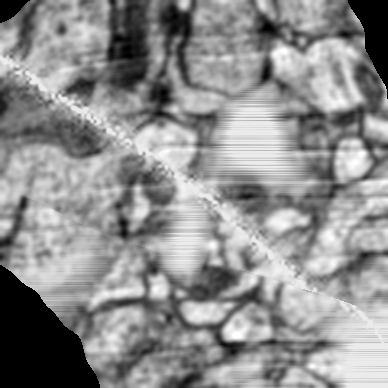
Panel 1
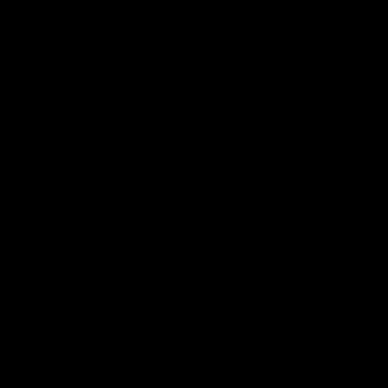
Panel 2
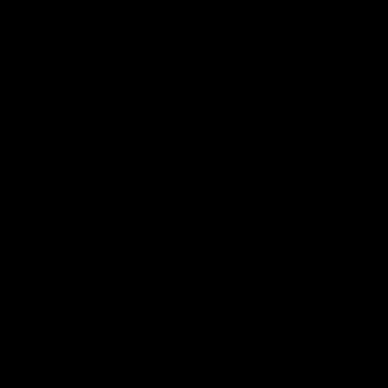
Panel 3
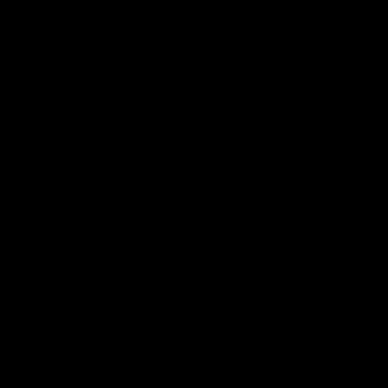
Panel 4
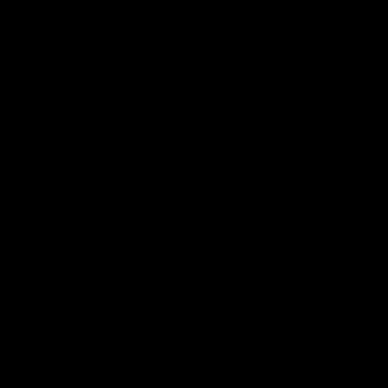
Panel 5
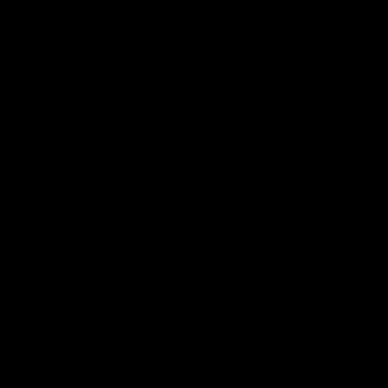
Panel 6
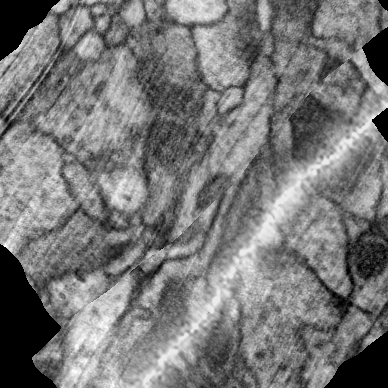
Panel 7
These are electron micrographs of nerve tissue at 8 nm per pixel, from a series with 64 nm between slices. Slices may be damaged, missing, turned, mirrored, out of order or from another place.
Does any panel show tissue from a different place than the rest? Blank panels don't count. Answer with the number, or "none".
none

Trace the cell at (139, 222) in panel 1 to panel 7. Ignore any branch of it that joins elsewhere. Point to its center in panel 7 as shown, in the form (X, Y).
(213, 187)

